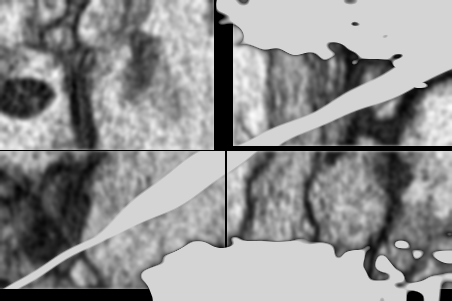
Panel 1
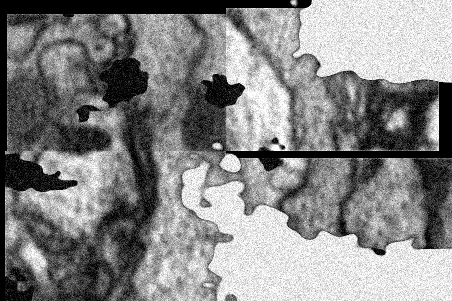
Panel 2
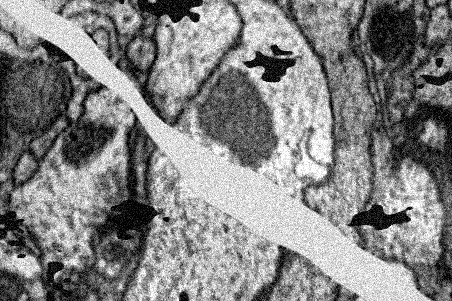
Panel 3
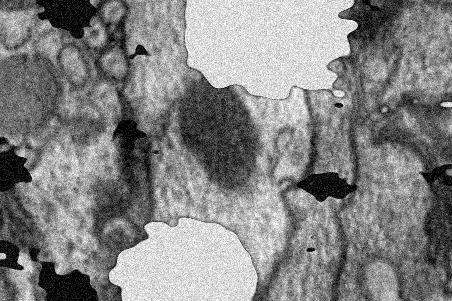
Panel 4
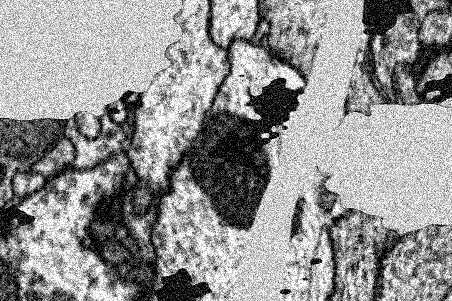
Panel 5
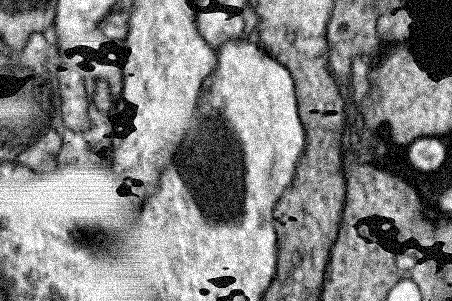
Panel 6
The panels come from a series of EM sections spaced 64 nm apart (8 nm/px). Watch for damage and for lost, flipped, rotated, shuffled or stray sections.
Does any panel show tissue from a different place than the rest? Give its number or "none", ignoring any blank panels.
none

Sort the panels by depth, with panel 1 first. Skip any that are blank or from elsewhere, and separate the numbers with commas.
1, 2, 3, 4, 5, 6

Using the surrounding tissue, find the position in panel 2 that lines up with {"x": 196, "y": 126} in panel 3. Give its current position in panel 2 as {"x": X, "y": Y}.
{"x": 181, "y": 142}

